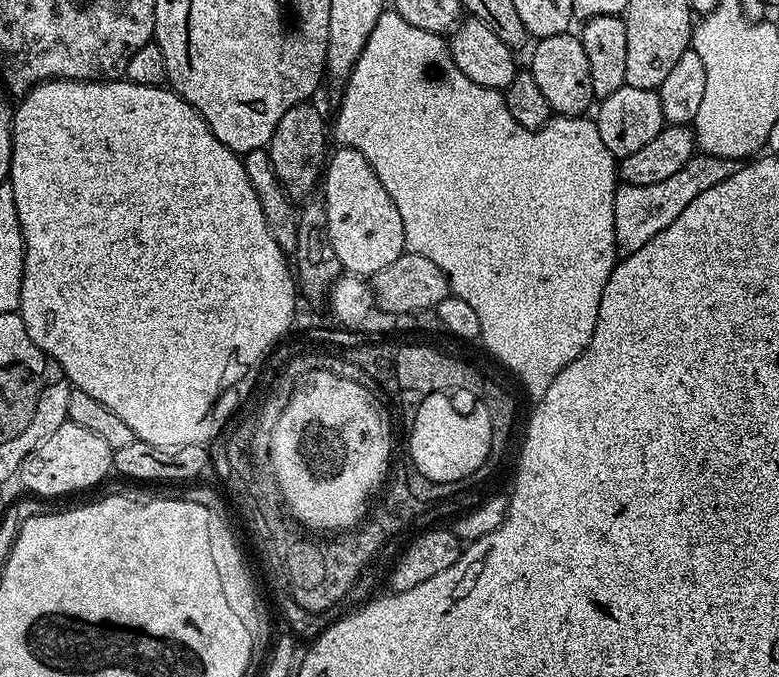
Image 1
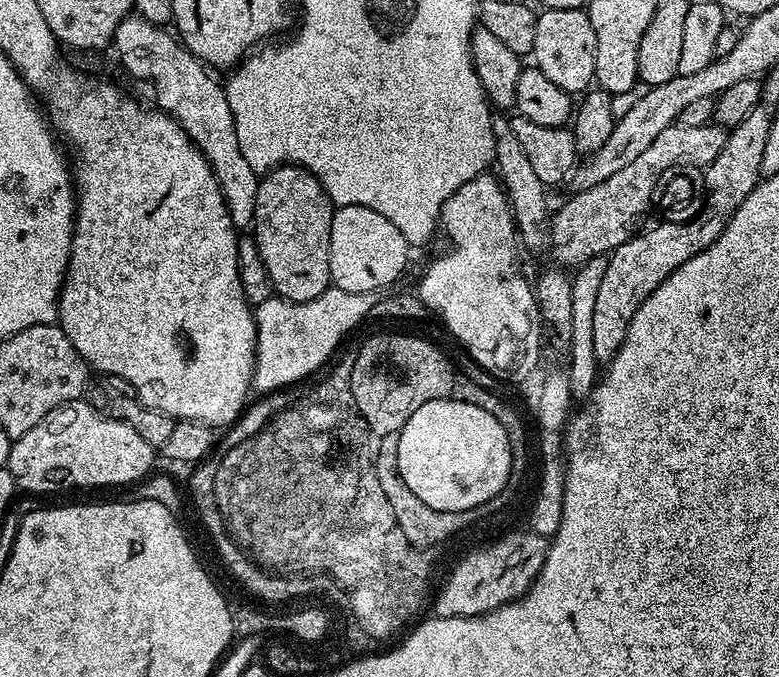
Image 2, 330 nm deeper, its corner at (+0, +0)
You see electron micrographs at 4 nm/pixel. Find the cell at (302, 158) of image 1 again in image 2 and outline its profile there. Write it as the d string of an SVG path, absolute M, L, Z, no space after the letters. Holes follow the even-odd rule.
M282 164L260 176L258 198L254 202L254 218L250 228L256 238L258 254L266 266L268 280L275 295L297 304L318 298L332 284L330 278L330 222L334 205L320 180L298 164Z

